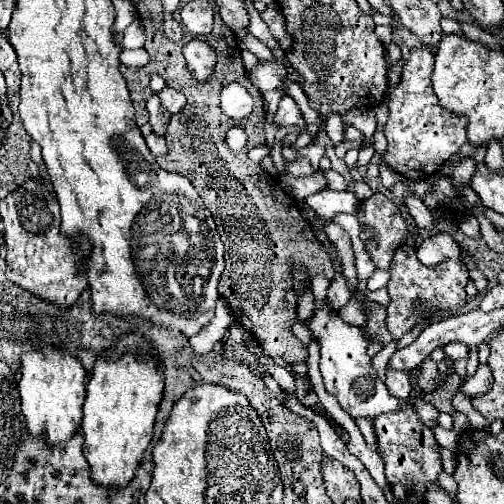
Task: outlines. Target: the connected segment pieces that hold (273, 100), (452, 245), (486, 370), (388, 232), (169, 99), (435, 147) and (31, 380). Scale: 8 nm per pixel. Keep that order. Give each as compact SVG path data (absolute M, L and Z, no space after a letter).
M272 90L272 92L266 92L266 94L264 94L264 102L266 102L266 120L268 120L268 122L272 122L272 116L274 116L276 106L278 106L278 102L280 102L282 96L284 96L282 90Z
M442 232L442 234L434 234L430 238L426 238L418 248L416 248L418 260L424 266L434 266L438 262L444 262L448 258L460 260L460 246L456 244L456 240Z
M478 364L474 376L466 378L460 388L462 388L462 392L464 392L466 396L472 398L472 396L482 396L482 394L486 394L486 390L490 390L490 386L492 386L490 366L488 366L488 364Z
M374 194L370 200L360 204L358 220L362 226L374 228L374 240L366 242L366 250L378 268L390 268L396 248L402 244L408 234L406 222L396 204L390 204L388 196Z
M166 86L164 90L160 90L158 96L160 96L160 100L162 100L162 106L164 106L170 114L178 114L178 112L186 106L186 98L184 98L178 90L174 90L174 88L170 88L170 86Z
M424 46L410 48L410 58L404 62L400 82L386 90L386 106L390 108L390 120L384 130L388 147L382 159L409 181L424 180L436 170L439 171L444 162L452 158L467 141L467 118L458 118L438 106L438 98L432 92L430 84L432 68L434 54L430 54Z
M42 346L40 350L24 352L20 374L22 378L18 390L28 432L44 436L48 444L60 444L74 436L82 422L82 404L86 390L86 370L82 368L80 360L52 346Z

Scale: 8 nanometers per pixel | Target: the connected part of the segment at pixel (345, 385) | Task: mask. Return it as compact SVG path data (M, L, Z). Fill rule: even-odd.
M292 266L292 284L296 288L296 300L298 300L298 306L296 306L296 316L300 322L308 324L314 340L318 342L320 346L320 374L324 378L324 384L326 384L326 390L338 398L340 406L352 416L352 418L358 418L358 416L368 416L368 418L374 418L378 414L384 414L384 412L396 412L400 404L408 402L408 404L414 404L416 406L416 414L418 418L428 426L432 428L436 424L436 418L438 418L438 410L428 404L426 400L420 400L420 398L406 398L406 400L398 400L394 396L390 396L386 384L378 378L374 366L372 366L372 358L366 354L366 348L368 348L368 340L362 336L360 328L358 326L352 326L348 322L344 322L338 314L338 310L334 310L330 306L328 300L316 300L312 290L310 290L310 274L306 272L304 266Z

